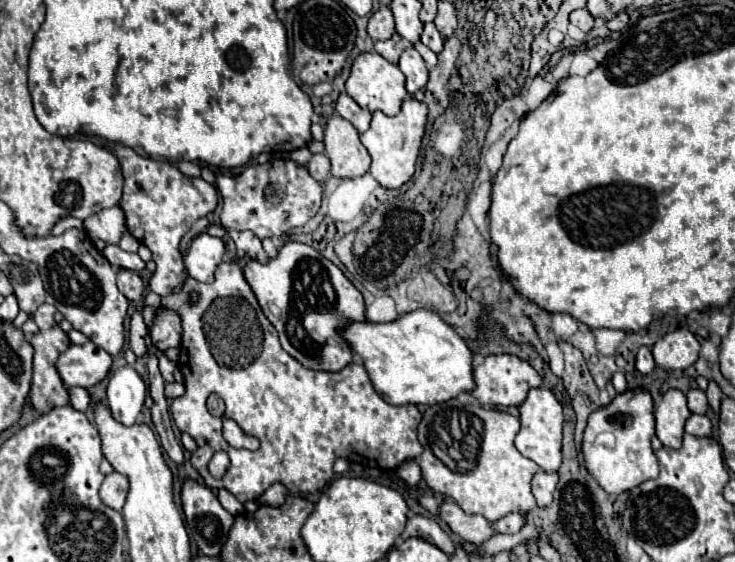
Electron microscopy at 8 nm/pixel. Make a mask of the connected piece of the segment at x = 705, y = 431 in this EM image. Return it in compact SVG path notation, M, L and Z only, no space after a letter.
M691 415L689 421L685 423L685 433L693 435L693 437L711 437L713 435L713 427L709 417L705 415Z

